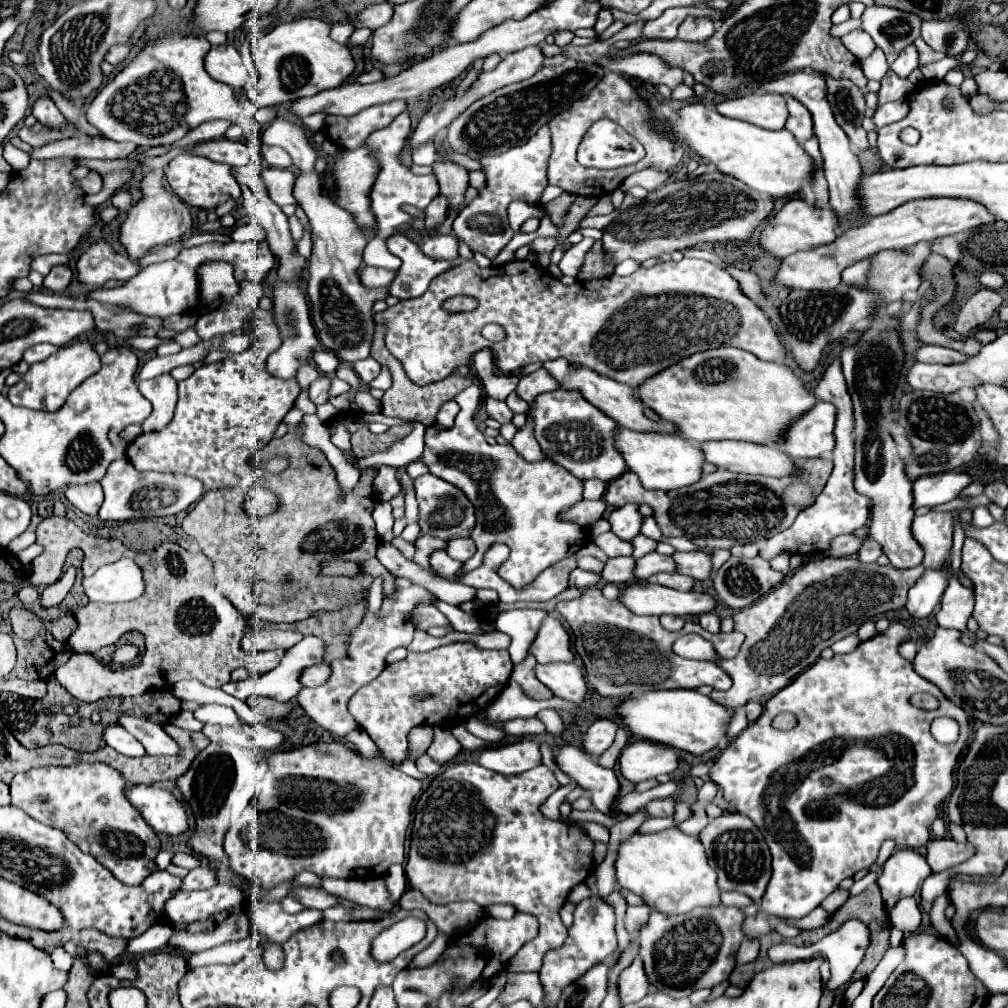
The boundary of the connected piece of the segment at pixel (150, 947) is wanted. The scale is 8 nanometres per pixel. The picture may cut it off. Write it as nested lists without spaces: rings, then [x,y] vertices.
[[[160,922],[160,924],[152,926],[150,930],[146,930],[144,934],[140,934],[140,936],[136,936],[136,938],[128,940],[128,944],[126,944],[126,954],[136,956],[136,954],[154,952],[154,950],[162,948],[162,946],[166,944],[166,940],[168,940],[176,930],[202,932],[204,928],[198,928],[198,924],[196,924],[196,926],[180,926],[180,924],[172,924],[172,928],[170,928],[170,924],[168,924],[168,922]]]

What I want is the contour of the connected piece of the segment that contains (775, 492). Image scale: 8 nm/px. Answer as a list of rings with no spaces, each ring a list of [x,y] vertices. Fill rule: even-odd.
[[[816,458],[804,466],[804,474],[800,478],[786,476],[786,478],[768,478],[768,476],[750,476],[750,474],[734,474],[728,470],[718,470],[714,474],[704,476],[700,482],[680,488],[680,490],[646,490],[634,472],[626,472],[620,478],[608,482],[604,500],[610,506],[624,506],[628,502],[646,502],[656,512],[656,522],[664,536],[686,536],[700,548],[732,548],[736,544],[754,544],[760,540],[768,540],[774,534],[792,526],[794,518],[798,516],[800,508],[786,500],[788,486],[798,482],[810,486],[812,498],[816,498],[830,474],[832,474],[832,460]]]

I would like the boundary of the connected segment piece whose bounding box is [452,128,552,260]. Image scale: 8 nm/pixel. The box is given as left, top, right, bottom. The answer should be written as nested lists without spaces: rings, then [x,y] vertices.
[[[540,128],[530,142],[524,146],[512,148],[500,156],[492,158],[482,158],[480,162],[484,164],[484,174],[488,180],[488,186],[480,190],[478,198],[460,212],[460,216],[454,220],[452,234],[460,240],[464,240],[474,252],[484,254],[486,258],[496,258],[498,252],[512,240],[514,232],[508,226],[508,204],[512,200],[524,200],[524,202],[534,202],[540,198],[544,188],[548,186],[546,180],[546,166],[548,158],[552,152],[552,142],[550,142],[550,130]]]

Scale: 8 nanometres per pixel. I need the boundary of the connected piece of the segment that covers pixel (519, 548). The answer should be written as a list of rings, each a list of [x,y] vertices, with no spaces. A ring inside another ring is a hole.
[[[470,386],[458,396],[460,412],[454,426],[450,430],[430,426],[426,430],[426,448],[422,454],[422,462],[430,468],[430,472],[460,488],[476,508],[476,526],[470,534],[476,544],[476,554],[462,564],[456,576],[478,568],[484,552],[494,542],[502,542],[510,548],[510,558],[500,566],[500,576],[520,590],[528,586],[528,582],[532,582],[544,568],[582,548],[588,530],[576,522],[562,520],[562,512],[582,500],[584,486],[552,460],[526,462],[512,448],[512,444],[490,446],[470,418],[470,412],[474,412],[480,402],[480,388]]]

